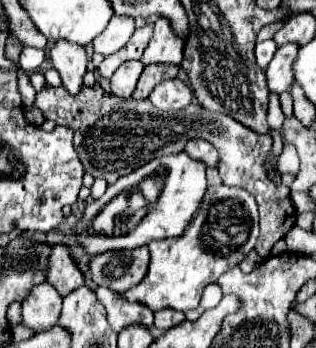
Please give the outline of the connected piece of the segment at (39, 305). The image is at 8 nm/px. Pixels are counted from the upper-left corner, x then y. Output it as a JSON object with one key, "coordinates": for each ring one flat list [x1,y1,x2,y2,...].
{"coordinates":[[44,280,42,284,36,284,28,298,22,302,22,324,32,328,34,332,44,332,52,326,56,326,58,316,62,310,62,298,56,294,56,288]]}

